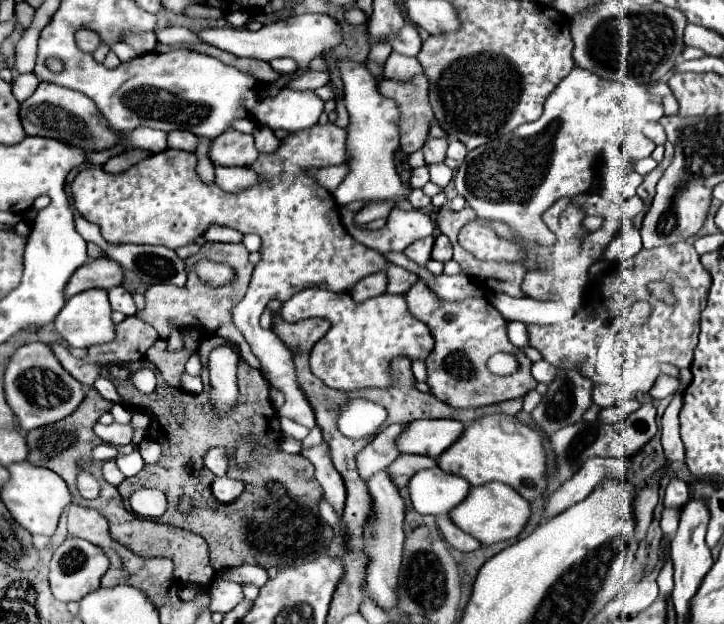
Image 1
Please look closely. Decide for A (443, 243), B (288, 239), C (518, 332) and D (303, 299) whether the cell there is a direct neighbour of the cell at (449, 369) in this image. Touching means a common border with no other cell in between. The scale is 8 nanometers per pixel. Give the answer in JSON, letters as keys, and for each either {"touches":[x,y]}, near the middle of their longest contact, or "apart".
{"A":"apart","B":{"touches":[411,287]},"C":{"touches":[510,340]},"D":{"touches":[423,322]}}

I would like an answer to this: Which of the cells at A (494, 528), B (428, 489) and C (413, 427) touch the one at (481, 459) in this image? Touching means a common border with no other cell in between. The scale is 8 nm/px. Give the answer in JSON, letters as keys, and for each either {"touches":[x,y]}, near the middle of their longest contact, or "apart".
{"A":{"touches":[507,484]},"B":{"touches":[454,475]},"C":{"touches":[452,443]}}

